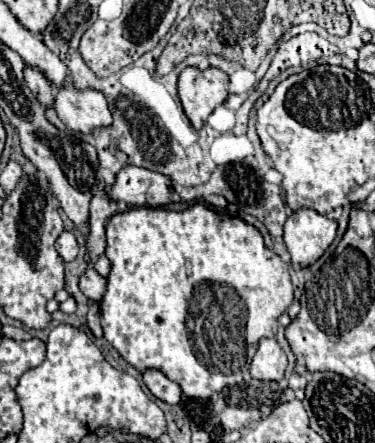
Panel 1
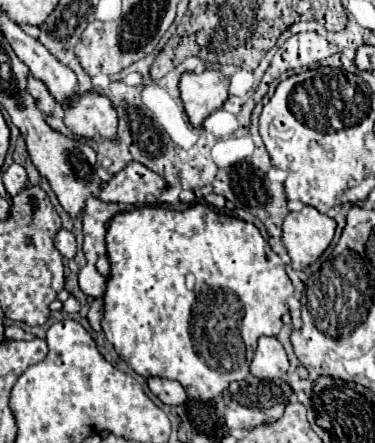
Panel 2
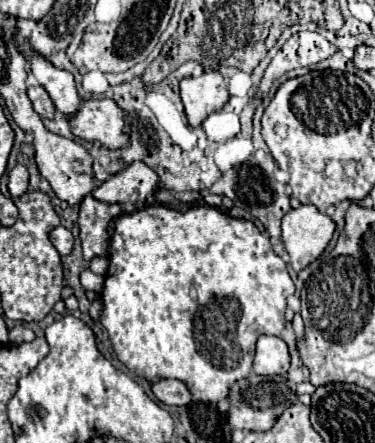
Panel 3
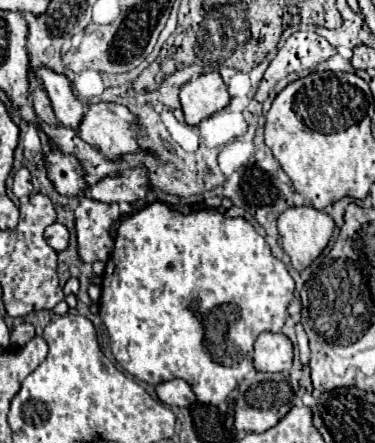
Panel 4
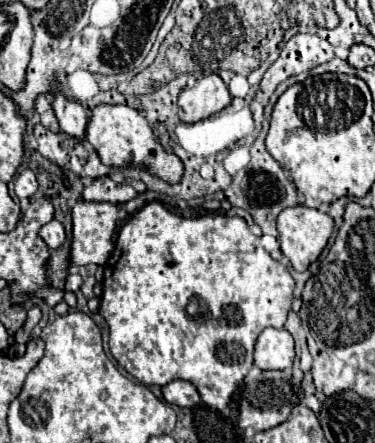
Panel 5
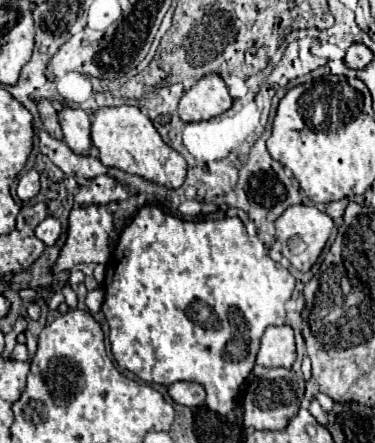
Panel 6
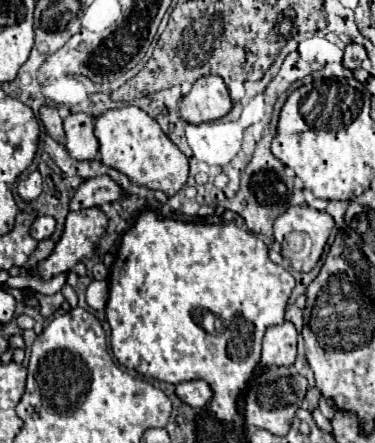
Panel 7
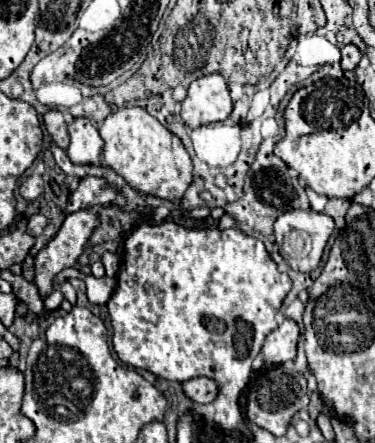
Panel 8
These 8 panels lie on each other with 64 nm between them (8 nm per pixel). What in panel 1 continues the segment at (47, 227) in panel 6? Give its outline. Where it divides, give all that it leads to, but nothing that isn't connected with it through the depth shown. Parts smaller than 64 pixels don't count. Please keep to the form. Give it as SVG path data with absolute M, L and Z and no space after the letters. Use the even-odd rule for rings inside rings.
M62 232L56 240L56 252L62 258L76 258L78 256L78 244L76 244L76 236L72 232Z

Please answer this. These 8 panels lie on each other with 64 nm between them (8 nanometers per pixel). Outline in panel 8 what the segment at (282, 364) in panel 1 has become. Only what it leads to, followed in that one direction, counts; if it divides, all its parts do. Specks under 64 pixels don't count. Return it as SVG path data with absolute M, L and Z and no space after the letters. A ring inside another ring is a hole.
M284 318L284 322L280 322L278 328L266 336L266 342L262 346L264 360L270 364L284 364L288 360L294 360L298 338L300 338L298 324L290 318Z

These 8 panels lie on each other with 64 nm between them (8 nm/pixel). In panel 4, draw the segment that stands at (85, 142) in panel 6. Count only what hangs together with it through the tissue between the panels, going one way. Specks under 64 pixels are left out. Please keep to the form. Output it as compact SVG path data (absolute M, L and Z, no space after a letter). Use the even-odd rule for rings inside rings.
M40 68L38 76L50 96L50 102L52 102L58 122L66 128L76 130L76 124L80 124L80 116L84 116L84 104L78 102L76 96L72 94L70 80L48 68Z

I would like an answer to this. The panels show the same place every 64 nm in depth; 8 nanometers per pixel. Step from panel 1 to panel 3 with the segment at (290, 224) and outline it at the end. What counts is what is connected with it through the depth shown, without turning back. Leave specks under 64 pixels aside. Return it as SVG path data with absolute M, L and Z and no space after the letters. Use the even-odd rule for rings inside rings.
M314 204L300 206L284 214L282 242L290 254L290 266L302 270L312 264L328 246L334 234L334 220L316 210Z

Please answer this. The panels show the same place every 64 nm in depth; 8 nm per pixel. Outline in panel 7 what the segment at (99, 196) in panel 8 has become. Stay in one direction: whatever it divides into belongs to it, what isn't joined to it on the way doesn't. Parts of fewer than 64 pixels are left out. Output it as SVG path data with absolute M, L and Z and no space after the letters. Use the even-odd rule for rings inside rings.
M96 176L84 180L70 200L70 210L82 210L92 206L102 206L106 202L116 202L122 198L122 188L108 176Z

